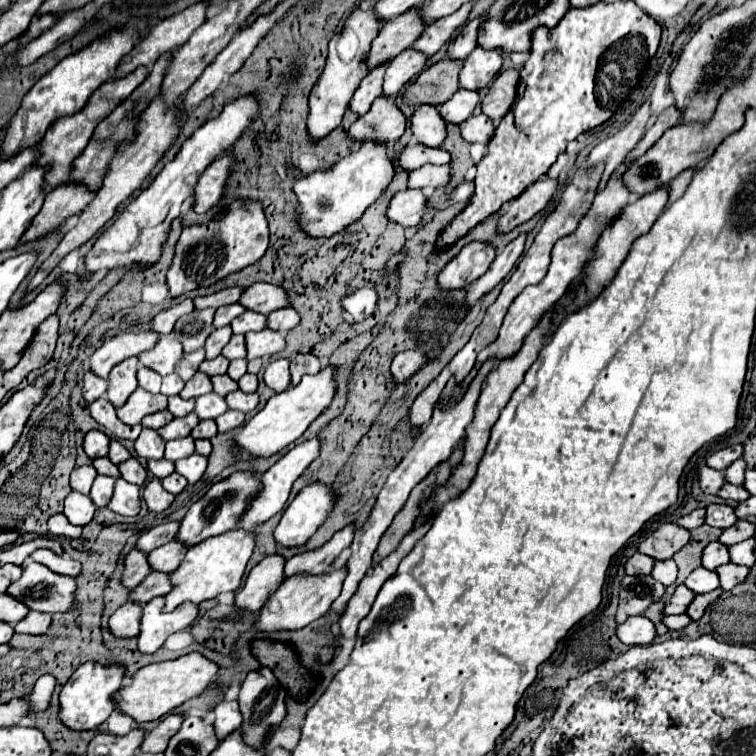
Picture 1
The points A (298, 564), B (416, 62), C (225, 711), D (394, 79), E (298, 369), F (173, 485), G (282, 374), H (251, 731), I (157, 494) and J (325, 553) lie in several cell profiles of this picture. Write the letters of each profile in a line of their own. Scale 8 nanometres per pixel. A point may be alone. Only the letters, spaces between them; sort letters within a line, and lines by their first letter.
A J
B D
C
E
F
G
H
I

